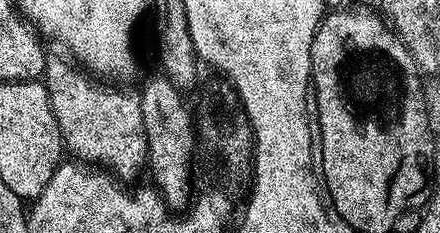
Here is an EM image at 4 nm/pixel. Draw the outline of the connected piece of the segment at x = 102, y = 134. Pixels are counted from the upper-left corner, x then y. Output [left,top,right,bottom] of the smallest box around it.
[41,59,147,177]

